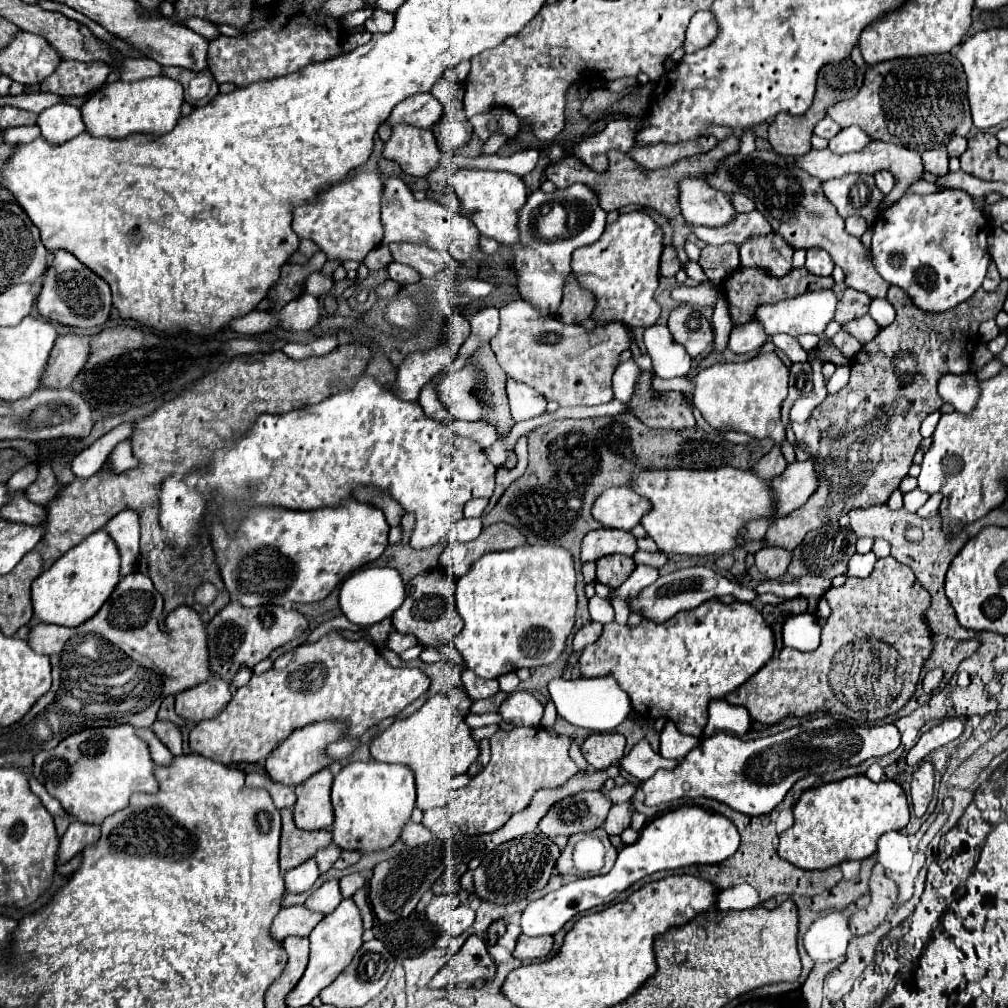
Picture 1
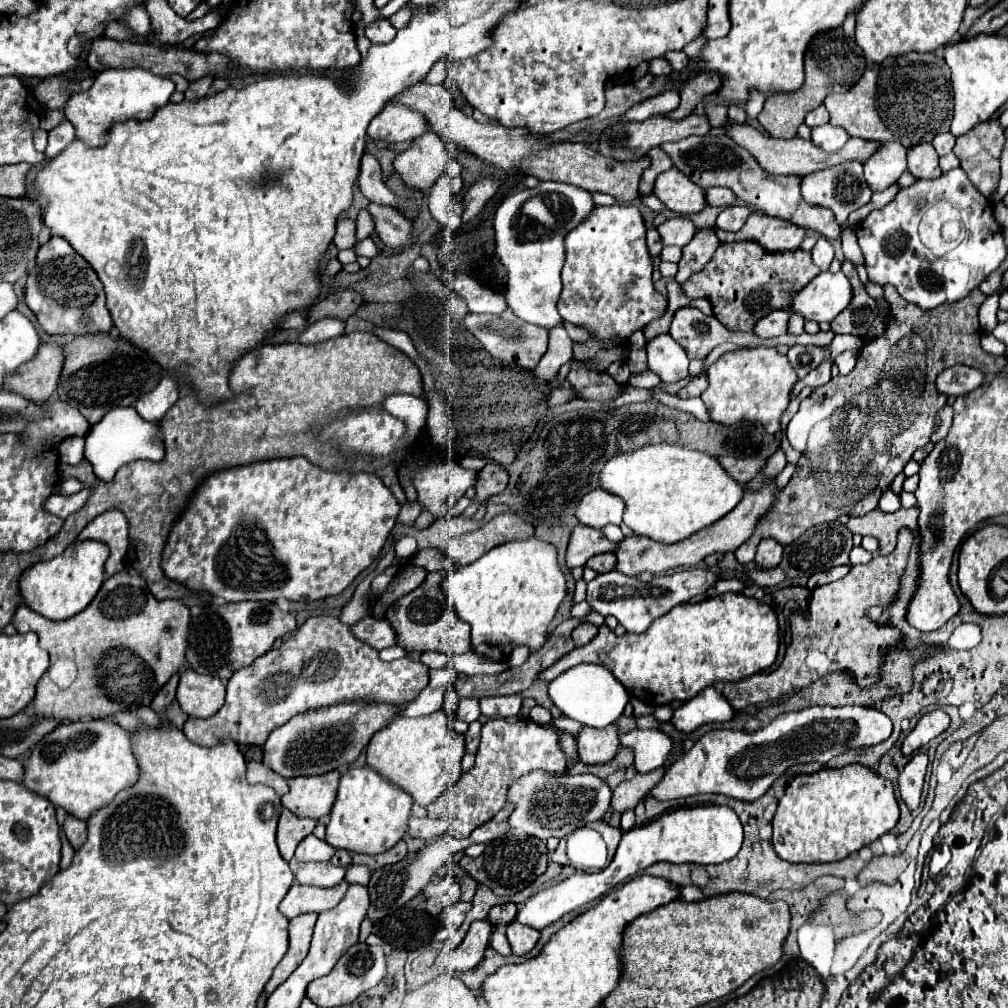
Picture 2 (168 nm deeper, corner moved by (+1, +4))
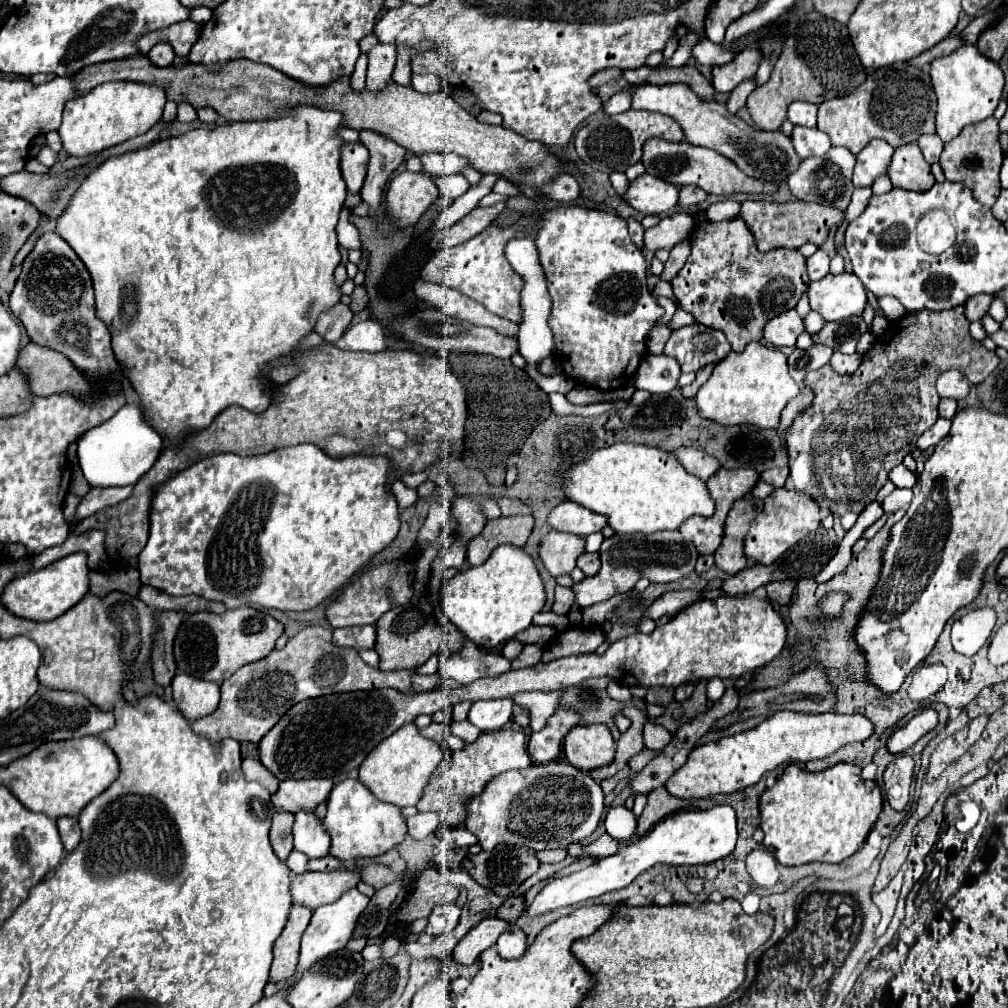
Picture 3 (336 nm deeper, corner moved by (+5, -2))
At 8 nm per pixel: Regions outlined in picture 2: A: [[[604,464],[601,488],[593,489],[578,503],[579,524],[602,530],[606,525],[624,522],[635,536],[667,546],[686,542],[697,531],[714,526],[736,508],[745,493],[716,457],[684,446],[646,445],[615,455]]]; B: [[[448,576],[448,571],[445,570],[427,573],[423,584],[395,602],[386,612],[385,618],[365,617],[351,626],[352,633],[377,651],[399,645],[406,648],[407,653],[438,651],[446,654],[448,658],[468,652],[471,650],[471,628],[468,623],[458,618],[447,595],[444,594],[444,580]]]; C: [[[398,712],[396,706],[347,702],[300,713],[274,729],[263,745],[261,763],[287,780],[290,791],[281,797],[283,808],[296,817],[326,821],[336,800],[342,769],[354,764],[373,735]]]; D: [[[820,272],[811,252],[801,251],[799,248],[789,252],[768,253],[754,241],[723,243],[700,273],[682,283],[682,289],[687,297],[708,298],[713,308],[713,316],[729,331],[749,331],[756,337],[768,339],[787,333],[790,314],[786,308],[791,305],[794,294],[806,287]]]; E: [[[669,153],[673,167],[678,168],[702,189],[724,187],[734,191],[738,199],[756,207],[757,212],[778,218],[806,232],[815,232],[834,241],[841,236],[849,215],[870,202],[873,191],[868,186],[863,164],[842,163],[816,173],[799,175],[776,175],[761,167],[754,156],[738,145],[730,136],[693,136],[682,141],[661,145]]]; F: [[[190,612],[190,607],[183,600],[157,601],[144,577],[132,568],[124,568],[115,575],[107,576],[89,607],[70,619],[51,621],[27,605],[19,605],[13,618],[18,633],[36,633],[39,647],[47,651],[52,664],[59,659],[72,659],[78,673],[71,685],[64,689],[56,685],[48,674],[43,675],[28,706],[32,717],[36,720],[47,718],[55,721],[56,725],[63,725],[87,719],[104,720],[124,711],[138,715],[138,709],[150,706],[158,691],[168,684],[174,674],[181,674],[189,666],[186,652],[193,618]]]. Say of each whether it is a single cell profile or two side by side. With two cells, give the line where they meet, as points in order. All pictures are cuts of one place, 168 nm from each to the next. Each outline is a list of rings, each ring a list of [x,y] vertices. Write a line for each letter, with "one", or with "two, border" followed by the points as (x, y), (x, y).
A: two, border (601, 488), (616, 494), (625, 503), (622, 514), (623, 521)
B: two, border (386, 618), (396, 632), (397, 644)
C: two, border (340, 771), (338, 769), (329, 770), (322, 774), (294, 776), (287, 780)
D: two, border (785, 309), (781, 307), (763, 315), (754, 323), (751, 331)
E: two, border (802, 177), (801, 195), (808, 202), (826, 206), (841, 227)
F: one

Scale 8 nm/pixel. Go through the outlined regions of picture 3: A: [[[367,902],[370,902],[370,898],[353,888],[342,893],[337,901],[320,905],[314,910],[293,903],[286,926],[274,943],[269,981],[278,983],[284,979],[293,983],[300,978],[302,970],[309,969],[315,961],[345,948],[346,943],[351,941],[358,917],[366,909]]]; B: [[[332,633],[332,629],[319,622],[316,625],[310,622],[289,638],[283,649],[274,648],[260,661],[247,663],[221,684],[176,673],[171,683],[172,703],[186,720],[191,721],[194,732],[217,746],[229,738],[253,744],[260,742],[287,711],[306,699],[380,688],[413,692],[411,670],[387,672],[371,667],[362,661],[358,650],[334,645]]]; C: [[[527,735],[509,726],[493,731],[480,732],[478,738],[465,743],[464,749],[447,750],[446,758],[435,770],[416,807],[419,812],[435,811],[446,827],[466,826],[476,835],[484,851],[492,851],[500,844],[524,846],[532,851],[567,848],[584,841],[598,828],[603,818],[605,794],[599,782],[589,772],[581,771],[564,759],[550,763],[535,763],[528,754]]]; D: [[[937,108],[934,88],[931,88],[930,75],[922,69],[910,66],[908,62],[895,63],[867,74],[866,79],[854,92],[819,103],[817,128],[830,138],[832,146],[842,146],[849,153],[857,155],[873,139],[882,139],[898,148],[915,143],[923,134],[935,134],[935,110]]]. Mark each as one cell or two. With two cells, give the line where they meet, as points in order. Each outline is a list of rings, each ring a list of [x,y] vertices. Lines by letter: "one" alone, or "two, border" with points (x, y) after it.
A: two, border (313, 910), (309, 922), (300, 937), (299, 957), (296, 970), (290, 981)
B: two, border (221, 684), (217, 707), (191, 722)
C: two, border (533, 764), (500, 772), (476, 794), (469, 796), (464, 801), (465, 817), (462, 824)
D: one

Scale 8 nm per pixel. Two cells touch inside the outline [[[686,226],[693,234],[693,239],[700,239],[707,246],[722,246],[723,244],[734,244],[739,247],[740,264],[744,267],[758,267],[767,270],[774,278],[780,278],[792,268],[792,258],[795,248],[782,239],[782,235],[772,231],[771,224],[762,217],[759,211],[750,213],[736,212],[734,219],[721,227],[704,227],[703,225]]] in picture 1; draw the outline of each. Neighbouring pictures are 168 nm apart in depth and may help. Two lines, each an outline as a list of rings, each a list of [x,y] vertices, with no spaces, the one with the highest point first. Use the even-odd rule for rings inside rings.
[[[756,210],[750,213],[736,212],[734,219],[721,227],[704,227],[690,223],[686,223],[686,226],[692,232],[693,239],[700,239],[707,246],[739,246],[743,241],[747,241],[747,238],[773,233],[771,224]]]
[[[769,233],[747,238],[740,243],[740,264],[767,270],[774,278],[780,278],[792,268],[795,248],[787,244],[779,233]]]

